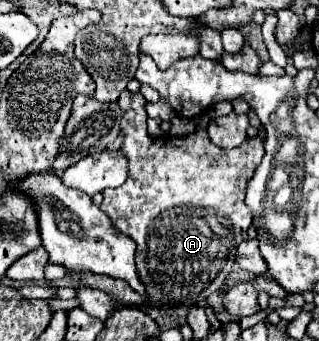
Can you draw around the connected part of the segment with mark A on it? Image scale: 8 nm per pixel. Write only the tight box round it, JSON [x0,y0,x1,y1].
[78,90,264,308]

